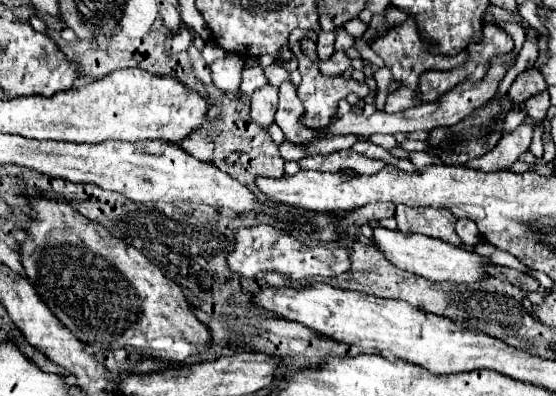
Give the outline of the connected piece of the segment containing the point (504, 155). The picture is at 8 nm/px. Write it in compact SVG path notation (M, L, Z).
M523 122L513 132L505 132L499 144L487 152L481 158L469 160L465 166L481 172L495 172L495 170L507 170L523 152L529 150L533 138L533 126Z

